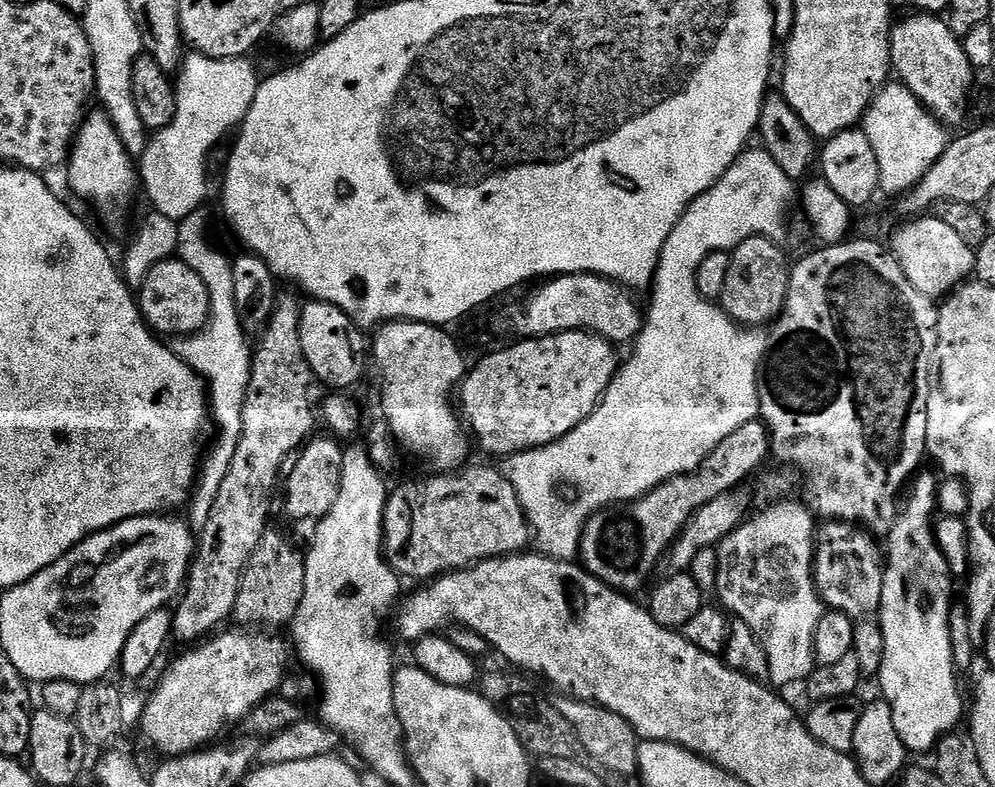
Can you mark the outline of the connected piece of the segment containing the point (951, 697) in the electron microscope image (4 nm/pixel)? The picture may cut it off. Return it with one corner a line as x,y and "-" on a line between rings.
920,474
911,481
910,487
907,489
906,495
903,497
902,503
899,505
896,513
896,520
892,523
892,528
889,530
886,537
886,563
884,565
884,585
882,586
882,602
878,613
878,623
882,634
884,635
884,657
882,658
882,666
880,667
880,675
878,683
882,691
882,699
888,703
890,710
894,714
894,730
898,730
898,738
902,738
905,749
909,753
912,752
928,752
931,753
936,747
936,743
948,735
950,732
955,732
961,727
960,719
964,716
964,700
960,697
960,692
956,689
956,679
958,673
954,666
954,658
952,657
952,643
950,642
950,630
948,629
948,615
954,603
952,597
952,583
954,577
947,564
946,558
943,556
942,550
939,548
934,531
934,513
937,511
936,506
936,485
937,477
924,476

